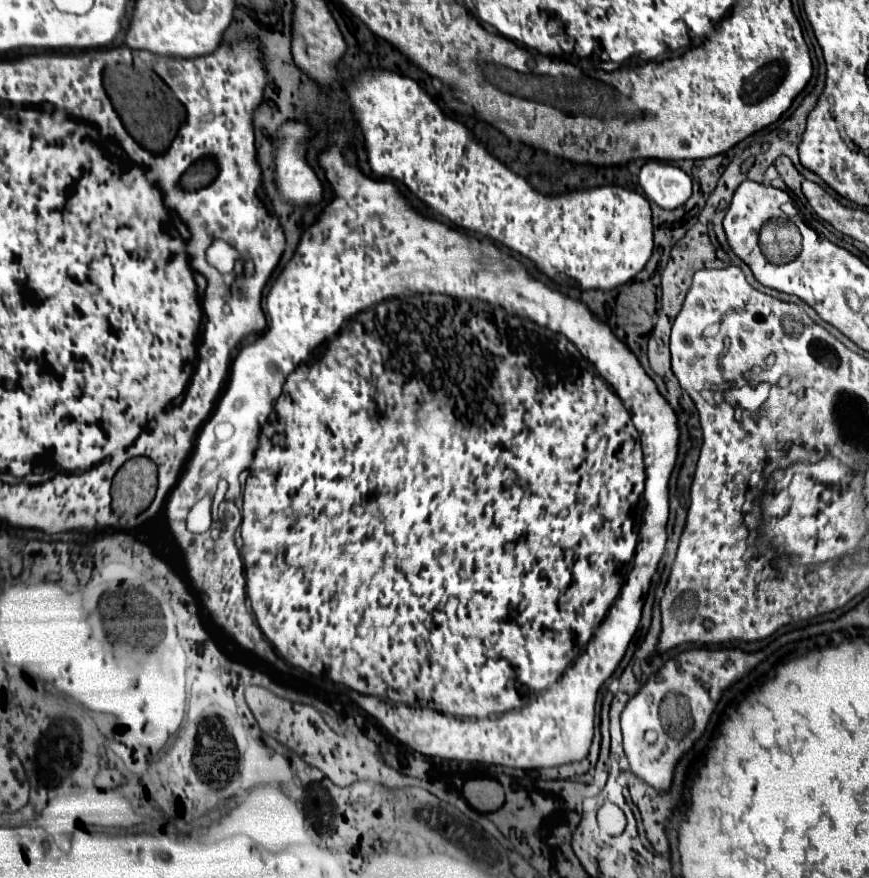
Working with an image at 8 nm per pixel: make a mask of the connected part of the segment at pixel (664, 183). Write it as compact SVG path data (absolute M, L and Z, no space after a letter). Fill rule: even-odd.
M647 162L639 172L639 184L645 196L663 210L675 210L691 196L691 178L667 162Z

